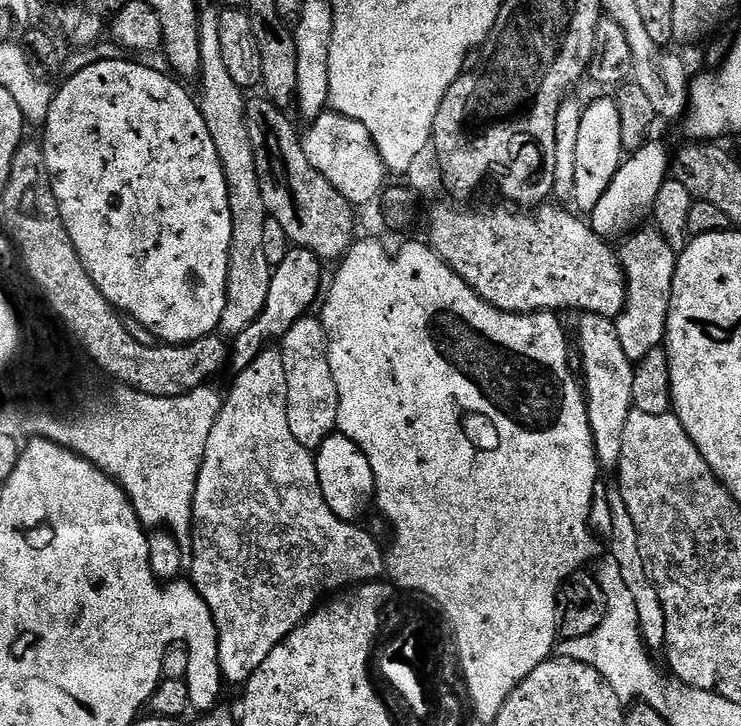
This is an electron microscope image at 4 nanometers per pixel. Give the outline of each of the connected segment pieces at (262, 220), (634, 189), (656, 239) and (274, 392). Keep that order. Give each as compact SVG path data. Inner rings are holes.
M208 30L200 33L200 96L198 92L198 103L200 113L206 118L206 124L214 138L214 146L218 146L218 154L222 158L224 173L228 179L228 192L232 196L232 257L230 258L230 270L228 271L228 301L226 310L220 319L219 331L225 337L236 337L240 331L246 330L254 323L263 312L267 304L267 295L270 294L271 280L273 276L273 265L269 264L264 249L264 226L266 223L266 209L264 200L260 197L260 178L258 171L258 148L252 144L252 132L248 129L248 108L244 105L245 89L242 89L230 78L230 70L226 70L226 62L222 58L222 46L220 45L219 31Z
M649 142L638 152L631 153L616 172L616 177L610 182L606 194L598 200L598 206L590 214L592 228L602 239L615 241L615 236L624 238L633 231L632 220L636 220L644 211L651 209L665 180L670 176L670 152L657 142Z
M652 226L645 232L633 231L621 244L624 245L618 248L618 255L620 265L624 267L628 293L623 311L615 317L616 329L618 339L622 342L622 350L626 350L633 362L639 362L665 343L678 252L672 241Z
M276 346L267 347L258 358L240 375L235 377L236 385L232 393L223 401L220 417L210 432L209 442L206 444L205 458L201 464L201 472L198 474L197 488L194 490L193 516L191 524L192 556L190 552L190 566L192 562L192 576L190 583L196 587L203 607L212 611L212 620L216 623L216 636L214 632L214 655L220 659L220 665L224 671L224 679L229 685L243 686L252 677L252 672L266 662L270 650L278 646L285 638L295 630L299 624L303 624L318 605L329 594L336 594L353 586L371 584L379 581L386 572L386 552L380 549L380 544L364 528L359 528L359 523L344 521L334 514L323 498L322 486L319 485L318 470L316 469L316 457L298 438L294 438L290 430L290 418L288 417L288 387L286 386L286 366L281 349Z

